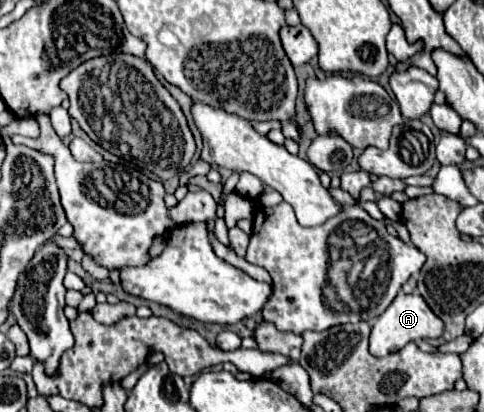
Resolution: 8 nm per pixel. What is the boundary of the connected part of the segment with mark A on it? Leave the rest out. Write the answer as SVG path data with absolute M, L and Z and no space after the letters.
M399 292L391 306L377 318L371 330L369 350L373 356L387 356L391 352L401 350L407 342L413 340L427 340L427 338L439 338L443 334L443 320L433 314L433 310L427 306L421 294L405 294Z

